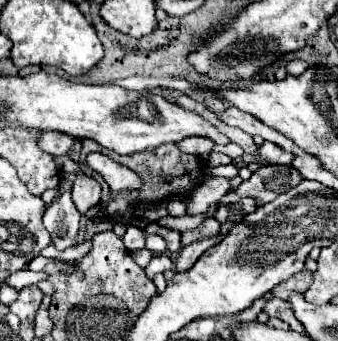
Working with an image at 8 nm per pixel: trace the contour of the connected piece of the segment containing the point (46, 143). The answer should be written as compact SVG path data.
M43 132L39 138L41 150L45 150L53 156L67 156L75 142L77 142L77 138L65 136L63 132Z

